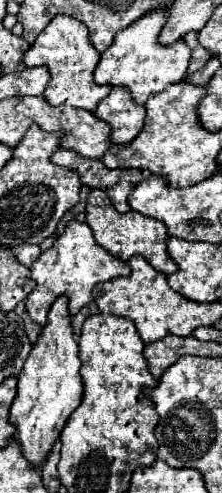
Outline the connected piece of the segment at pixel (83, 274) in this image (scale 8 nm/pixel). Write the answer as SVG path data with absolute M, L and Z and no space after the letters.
M70 220L62 236L58 236L58 240L54 242L54 246L44 250L38 256L38 260L34 260L34 264L30 266L30 272L32 272L30 278L36 280L36 288L26 298L26 310L34 322L44 326L52 302L60 294L66 294L70 298L70 314L76 314L82 306L92 302L92 288L96 284L102 284L102 282L108 282L120 276L128 276L130 266L128 262L114 258L102 246L98 246L86 222Z

